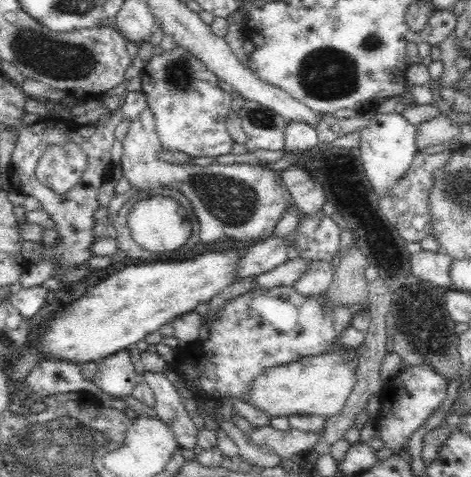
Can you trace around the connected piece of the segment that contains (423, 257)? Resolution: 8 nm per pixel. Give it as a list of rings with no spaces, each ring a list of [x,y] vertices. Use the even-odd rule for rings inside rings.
[[[422,249],[410,256],[410,270],[416,278],[426,280],[434,286],[449,286],[449,266],[451,256],[446,252],[433,253]]]

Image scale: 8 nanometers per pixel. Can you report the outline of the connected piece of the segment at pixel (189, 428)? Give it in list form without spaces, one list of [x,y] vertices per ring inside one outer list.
[[[145,371],[141,377],[154,392],[154,407],[158,418],[168,424],[175,440],[181,446],[190,450],[194,449],[198,442],[198,429],[194,427],[190,414],[180,401],[181,397],[172,382],[163,372]]]

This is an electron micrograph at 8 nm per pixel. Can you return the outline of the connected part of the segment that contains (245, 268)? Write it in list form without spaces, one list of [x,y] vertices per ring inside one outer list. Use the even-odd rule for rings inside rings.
[[[296,229],[293,230],[289,239],[274,233],[267,239],[246,246],[246,252],[236,268],[236,277],[241,279],[247,276],[258,276],[284,264],[289,259],[290,248],[298,249]]]

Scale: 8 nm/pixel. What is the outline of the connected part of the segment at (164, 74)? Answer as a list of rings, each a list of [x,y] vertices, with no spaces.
[[[178,43],[160,54],[151,51],[139,78],[164,150],[184,152],[192,158],[230,152],[234,142],[226,129],[226,118],[232,107],[232,92],[222,90],[218,75],[198,55]]]

